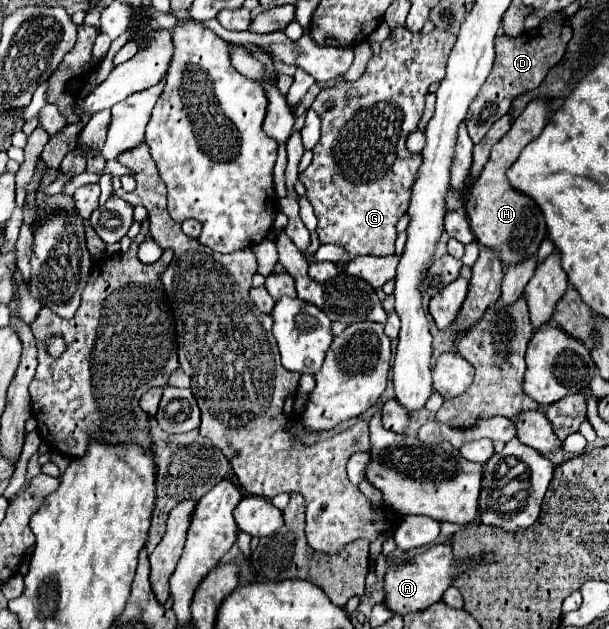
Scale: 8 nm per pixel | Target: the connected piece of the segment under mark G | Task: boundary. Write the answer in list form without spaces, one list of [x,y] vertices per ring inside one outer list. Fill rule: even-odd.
[[[396,28],[384,42],[382,42],[382,48],[380,48],[380,54],[374,54],[372,60],[368,62],[368,68],[366,72],[362,74],[360,80],[356,82],[338,82],[334,88],[326,88],[326,90],[320,90],[320,94],[316,96],[312,108],[322,116],[322,136],[318,140],[318,144],[314,146],[314,158],[312,158],[312,164],[300,172],[298,180],[306,186],[308,194],[306,198],[310,200],[310,204],[314,206],[314,212],[316,212],[316,218],[318,218],[318,238],[322,244],[342,244],[346,246],[350,258],[354,256],[360,256],[360,254],[372,254],[372,256],[388,256],[388,254],[394,254],[394,240],[396,240],[396,222],[406,214],[406,202],[410,200],[410,182],[414,182],[414,170],[418,170],[418,166],[422,164],[422,158],[420,154],[412,154],[408,148],[406,148],[406,136],[416,130],[420,118],[422,118],[422,110],[424,110],[424,96],[428,92],[428,86],[432,82],[440,82],[444,78],[444,72],[446,72],[446,62],[448,62],[448,56],[450,56],[450,50],[454,46],[454,36],[444,32],[444,30],[438,30],[434,28],[430,34],[426,36],[420,36],[420,34],[412,34],[408,28]],[[326,102],[332,102],[332,108],[326,108]]]

